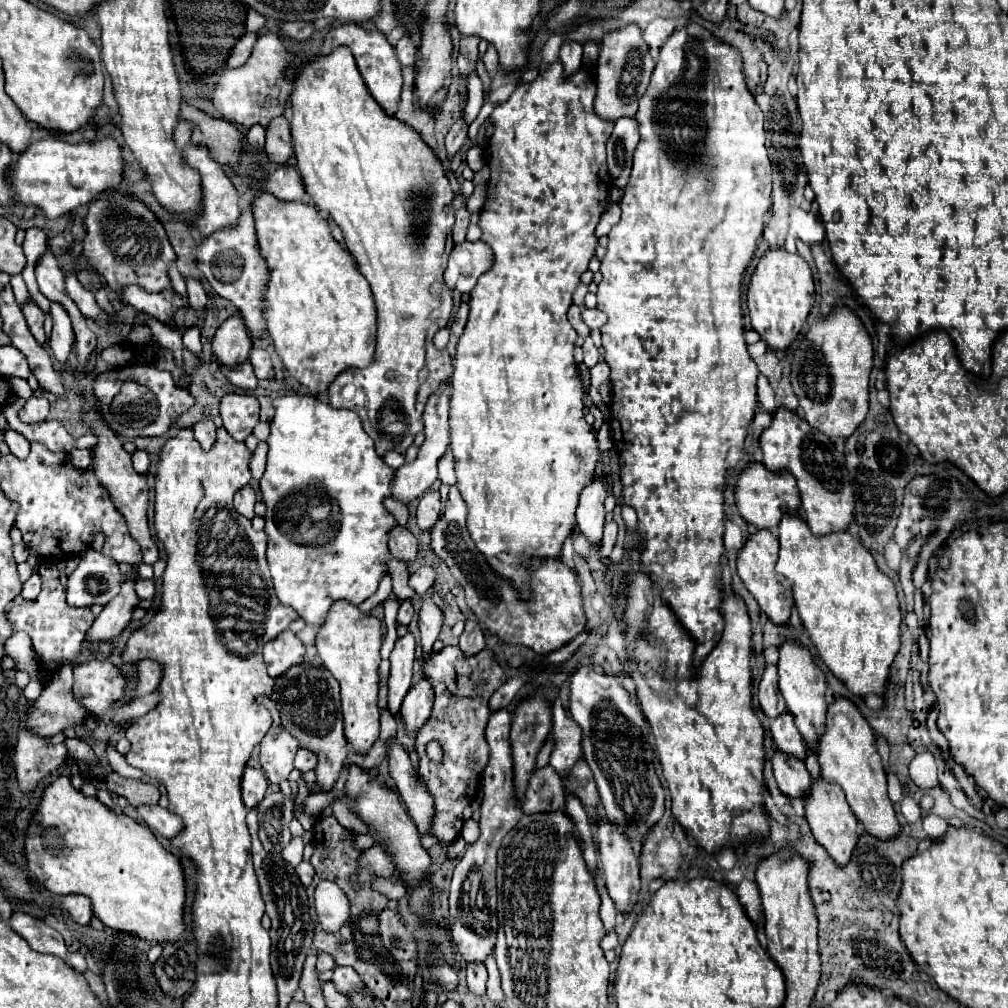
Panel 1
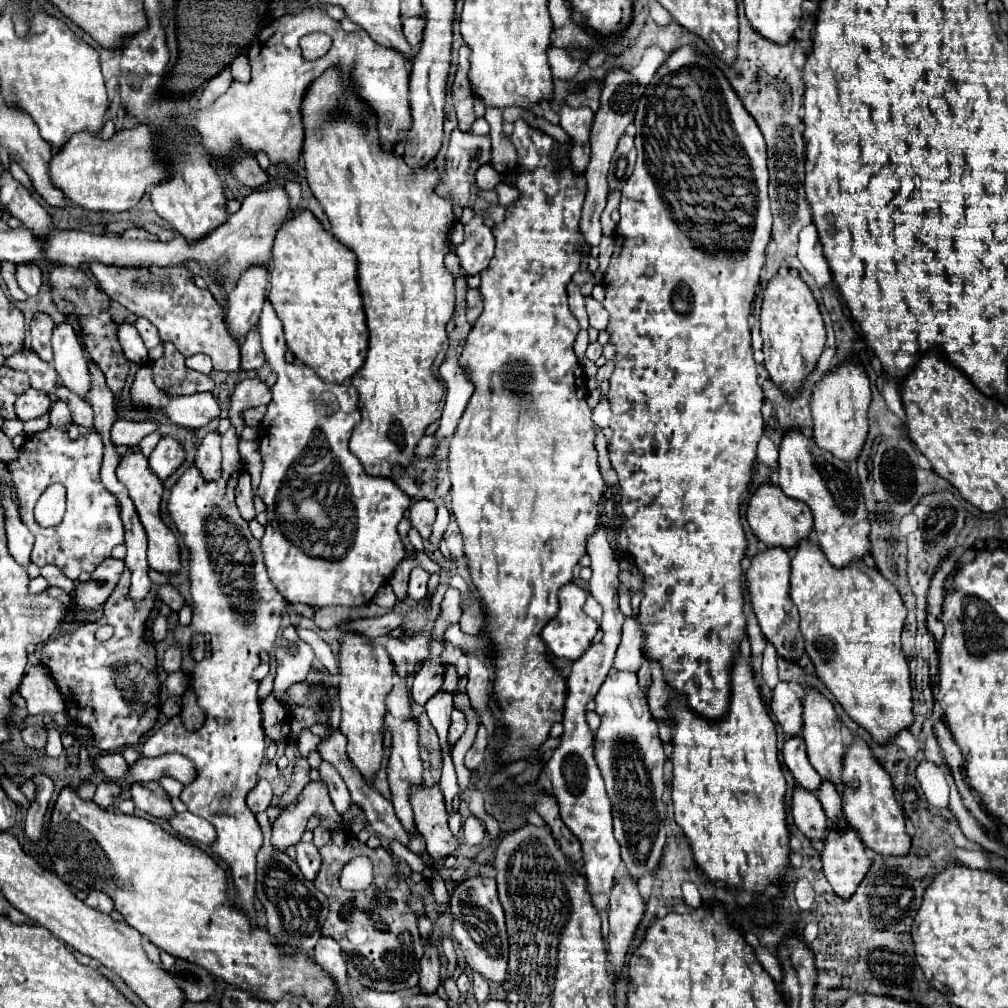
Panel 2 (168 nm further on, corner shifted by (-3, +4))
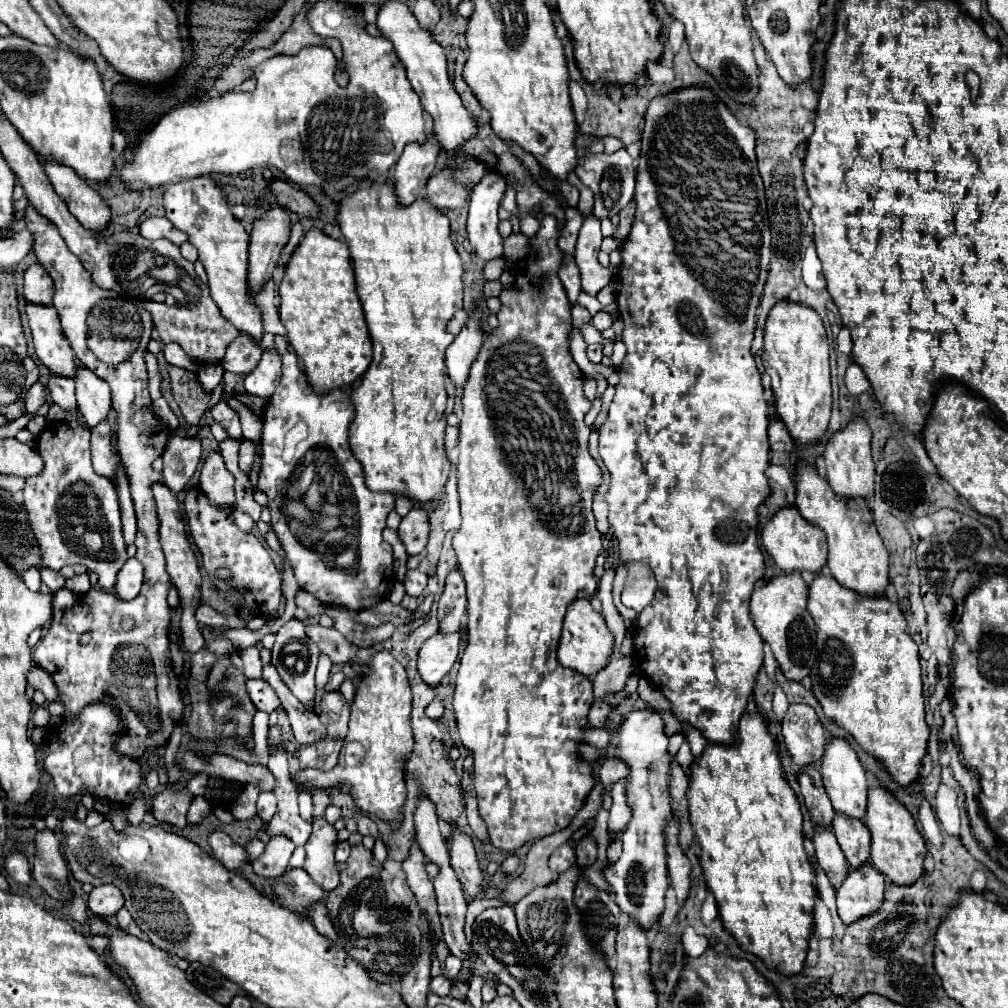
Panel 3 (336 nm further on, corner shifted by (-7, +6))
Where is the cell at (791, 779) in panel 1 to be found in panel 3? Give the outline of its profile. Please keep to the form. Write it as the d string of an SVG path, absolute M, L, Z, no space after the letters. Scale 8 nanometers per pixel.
M817 828L813 844L815 844L817 864L827 872L827 878L829 878L831 886L837 890L839 884L841 884L841 880L847 878L849 864L845 862L843 850L841 850L835 834L831 830Z

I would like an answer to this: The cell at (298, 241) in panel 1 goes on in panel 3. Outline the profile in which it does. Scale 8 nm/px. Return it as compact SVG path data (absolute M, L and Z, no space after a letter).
M311 228L285 268L279 296L279 314L287 328L287 342L303 362L307 382L313 390L327 394L329 390L347 388L357 382L371 364L373 346L363 306L355 290L355 274L347 244L327 236L319 228Z

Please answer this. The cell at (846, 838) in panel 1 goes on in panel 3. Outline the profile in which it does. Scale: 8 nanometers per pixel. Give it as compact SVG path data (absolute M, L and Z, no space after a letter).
M865 864L847 874L845 882L837 890L837 908L843 924L853 924L881 910L885 900L883 882L885 876L881 876L871 864Z

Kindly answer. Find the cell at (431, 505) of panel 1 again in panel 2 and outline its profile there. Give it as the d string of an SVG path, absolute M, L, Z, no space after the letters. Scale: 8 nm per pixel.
M423 498L411 506L409 520L411 520L411 526L417 528L423 538L431 538L435 516L437 516L437 504L433 500Z

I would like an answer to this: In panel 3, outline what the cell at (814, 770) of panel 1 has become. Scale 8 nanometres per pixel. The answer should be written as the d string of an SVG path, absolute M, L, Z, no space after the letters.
M835 814L833 834L837 836L837 842L851 868L861 868L869 862L871 834L863 822L845 818L843 814Z

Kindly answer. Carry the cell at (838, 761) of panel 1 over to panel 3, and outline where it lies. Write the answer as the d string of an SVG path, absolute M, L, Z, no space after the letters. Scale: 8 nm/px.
M883 786L869 790L869 802L867 802L867 814L865 814L865 826L871 832L871 866L879 870L885 878L889 878L897 886L909 886L921 878L921 872L925 872L925 856L927 846L923 836L919 834L913 816L909 810Z

